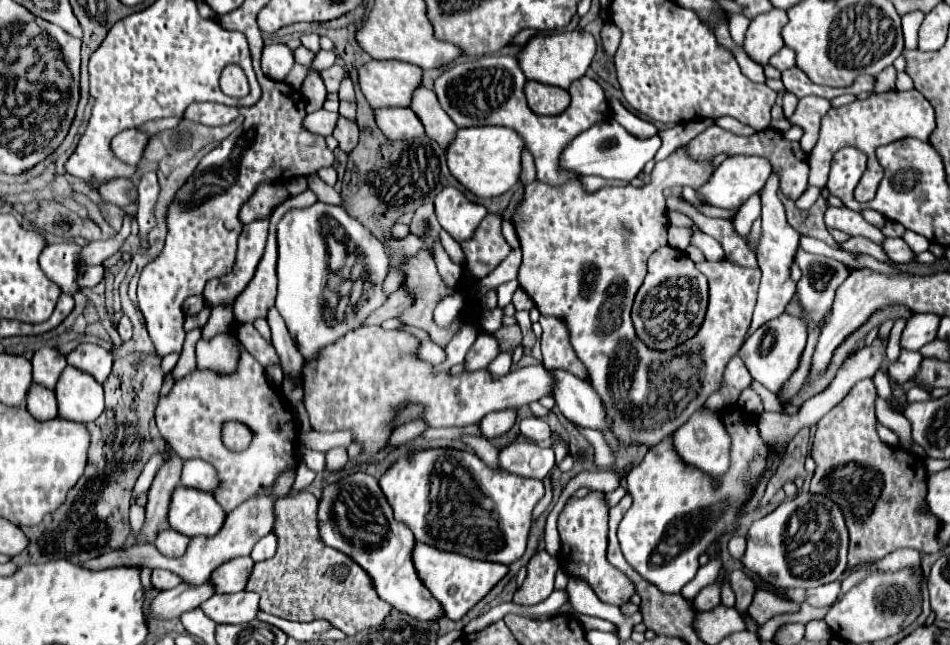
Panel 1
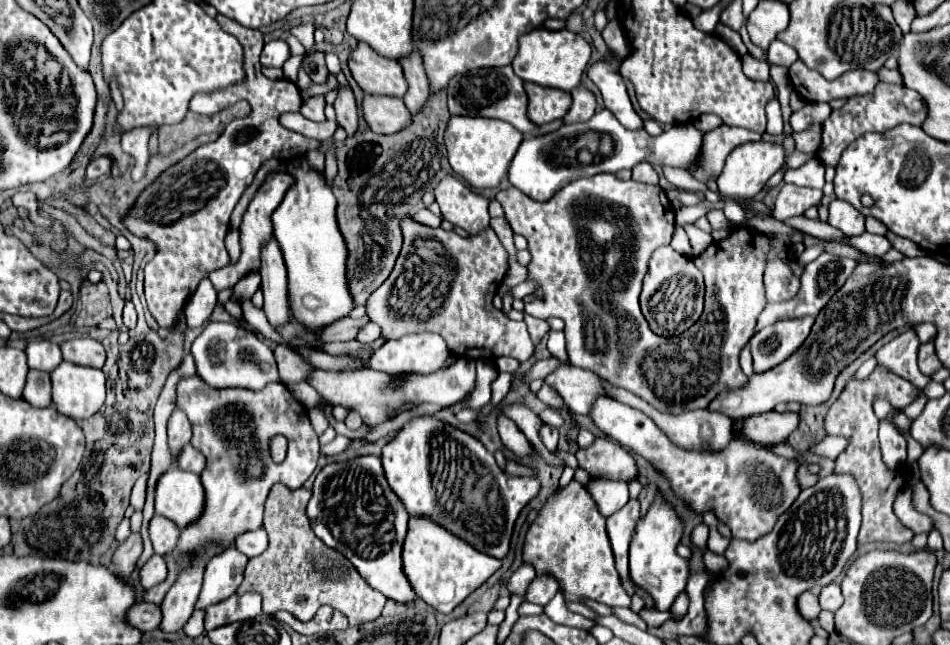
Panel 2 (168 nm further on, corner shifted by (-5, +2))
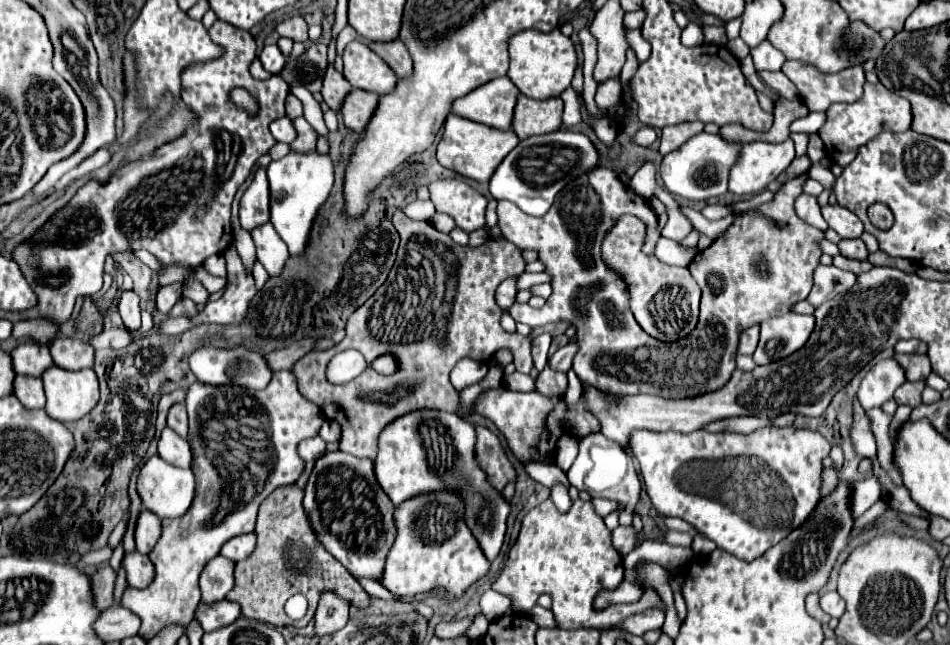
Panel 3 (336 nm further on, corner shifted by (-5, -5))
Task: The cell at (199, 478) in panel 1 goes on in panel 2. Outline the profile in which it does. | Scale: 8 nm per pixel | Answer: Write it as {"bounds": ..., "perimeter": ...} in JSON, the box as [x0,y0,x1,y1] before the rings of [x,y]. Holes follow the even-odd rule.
{"bounds":[176,444,206,476],"perimeter":[[[190,444],[184,446],[184,450],[180,452],[176,464],[180,464],[182,470],[186,470],[186,472],[194,472],[194,474],[198,474],[198,476],[200,476],[200,472],[206,468],[204,454],[198,452],[198,450],[194,450]]]}

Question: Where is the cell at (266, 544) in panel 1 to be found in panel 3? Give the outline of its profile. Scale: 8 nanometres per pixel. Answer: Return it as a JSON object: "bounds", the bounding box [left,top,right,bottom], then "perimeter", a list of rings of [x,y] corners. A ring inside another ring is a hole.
{"bounds":[220,533,256,561],"perimeter":[[[246,533],[234,539],[228,539],[228,543],[224,543],[224,547],[220,549],[220,555],[224,555],[230,561],[242,561],[254,551],[254,547],[256,547],[256,535]]]}

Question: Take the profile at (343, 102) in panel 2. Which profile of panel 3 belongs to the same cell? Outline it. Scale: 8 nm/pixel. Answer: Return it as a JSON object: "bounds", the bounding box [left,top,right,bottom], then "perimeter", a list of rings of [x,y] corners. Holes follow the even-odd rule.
{"bounds":[322,63,350,113],"perimeter":[[[328,63],[326,77],[322,83],[322,97],[328,103],[328,107],[338,113],[340,103],[344,101],[348,91],[350,91],[350,83],[344,79],[344,75],[332,63]]]}

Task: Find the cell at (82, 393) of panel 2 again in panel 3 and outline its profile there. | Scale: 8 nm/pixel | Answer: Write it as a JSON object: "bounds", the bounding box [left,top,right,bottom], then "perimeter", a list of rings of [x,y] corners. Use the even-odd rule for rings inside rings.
{"bounds":[42,367,98,423],"perimeter":[[[48,367],[42,375],[46,407],[44,411],[62,423],[78,421],[92,411],[98,401],[98,379],[92,369],[66,371],[62,367]]]}

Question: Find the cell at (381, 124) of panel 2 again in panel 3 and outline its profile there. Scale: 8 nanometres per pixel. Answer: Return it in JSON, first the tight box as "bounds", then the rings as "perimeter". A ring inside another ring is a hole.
{"bounds":[340,89,378,133],"perimeter":[[[352,89],[348,93],[348,97],[344,97],[344,103],[340,107],[344,125],[356,133],[362,133],[372,117],[372,113],[376,111],[376,105],[378,105],[376,93]]]}

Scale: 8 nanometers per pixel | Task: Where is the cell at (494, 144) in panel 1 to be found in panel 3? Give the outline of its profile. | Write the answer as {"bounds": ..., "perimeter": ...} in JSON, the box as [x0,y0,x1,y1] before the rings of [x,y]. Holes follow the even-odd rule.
{"bounds":[438,113,518,183],"perimeter":[[[450,113],[444,123],[444,135],[438,143],[438,163],[446,169],[452,169],[468,179],[488,183],[492,173],[496,171],[496,165],[518,145],[518,137],[514,131],[500,131],[470,119],[464,119],[460,115]]]}

